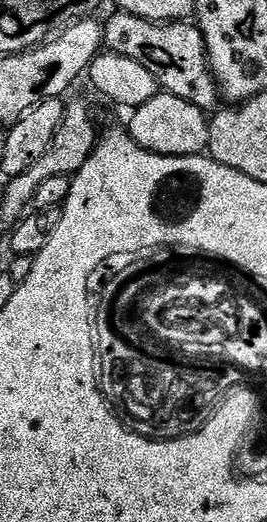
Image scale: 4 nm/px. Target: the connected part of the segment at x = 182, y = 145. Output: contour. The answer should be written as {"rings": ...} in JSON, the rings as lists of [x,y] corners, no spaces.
{"rings":[[[160,91],[148,103],[133,110],[128,124],[130,138],[142,149],[165,157],[196,157],[207,152],[210,144],[210,122],[207,114],[192,103],[171,93]]]}

